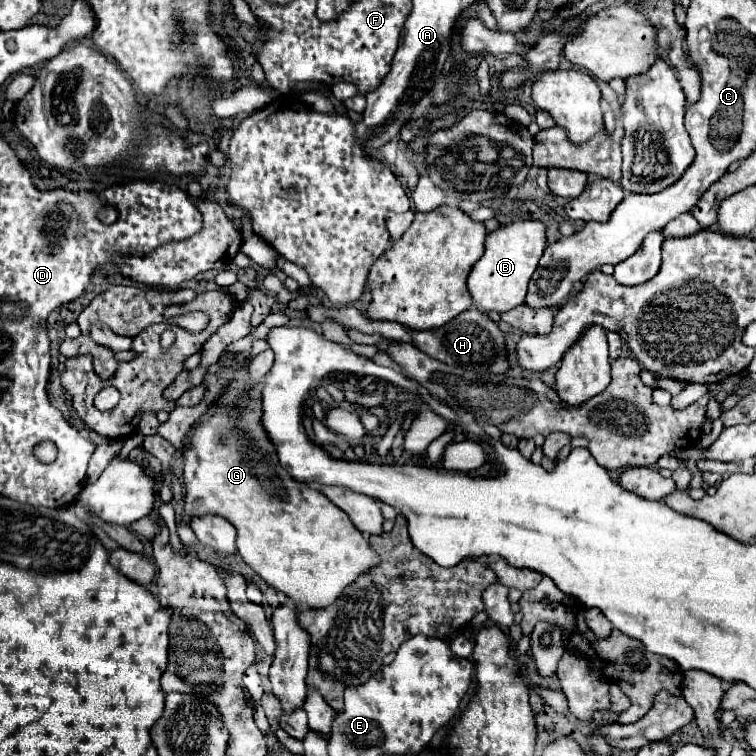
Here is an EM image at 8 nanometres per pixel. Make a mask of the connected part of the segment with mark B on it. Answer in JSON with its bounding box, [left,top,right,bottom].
[468,220,546,314]

